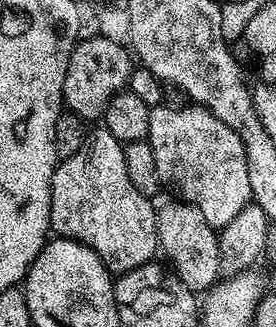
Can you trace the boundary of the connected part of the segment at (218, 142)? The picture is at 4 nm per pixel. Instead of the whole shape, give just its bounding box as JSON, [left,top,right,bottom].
[146,106,253,229]

